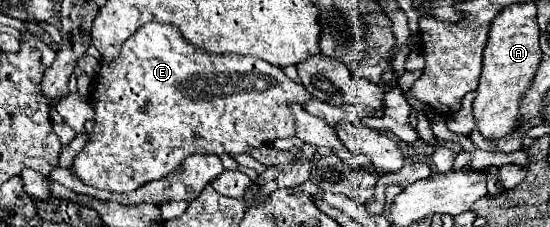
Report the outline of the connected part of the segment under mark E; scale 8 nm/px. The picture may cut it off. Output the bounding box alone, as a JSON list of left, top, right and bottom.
[71,22,313,192]

